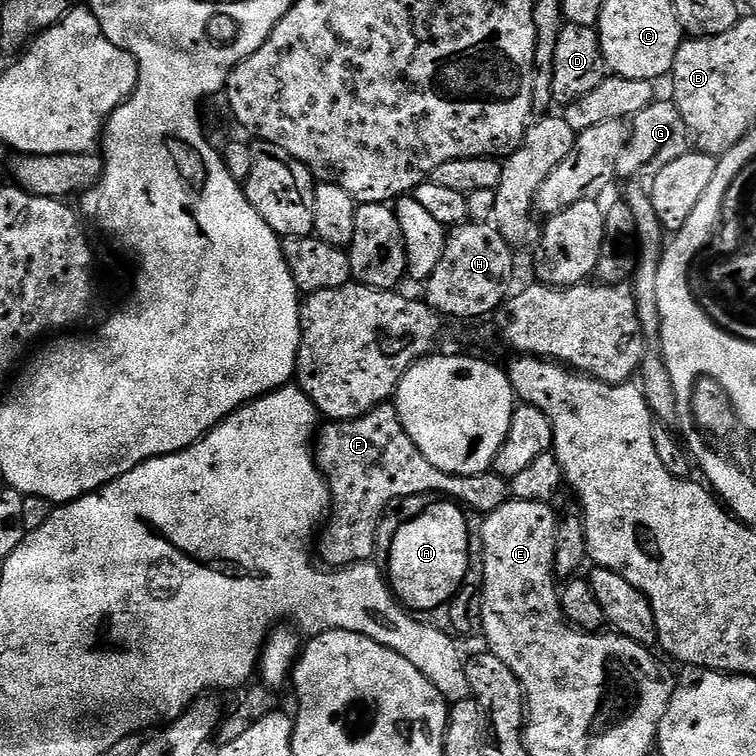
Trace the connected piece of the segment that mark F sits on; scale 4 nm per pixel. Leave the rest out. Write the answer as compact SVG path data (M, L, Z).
M385 402L370 410L365 416L353 420L338 420L328 422L317 431L314 437L314 455L320 473L328 482L328 489L332 491L332 507L330 519L327 521L328 533L324 536L324 545L319 545L318 556L325 560L323 563L329 569L339 570L351 568L353 564L362 564L373 559L376 552L376 539L380 536L380 523L384 520L384 511L395 500L403 496L424 496L427 492L441 492L441 497L451 498L461 505L473 508L479 514L487 514L498 510L510 499L510 481L491 470L473 476L451 476L438 466L433 466L426 454L414 446L414 438L406 434L402 422L398 418L395 403Z

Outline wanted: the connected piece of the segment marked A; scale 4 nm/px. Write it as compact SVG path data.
M456 502L432 504L425 512L408 520L396 532L392 540L392 549L388 552L386 576L390 587L399 603L413 613L429 612L448 603L461 588L465 587L468 576L468 520L464 517L465 509Z

